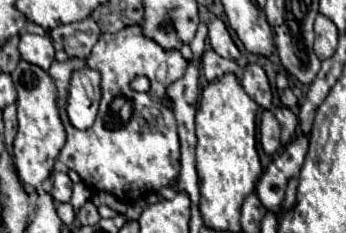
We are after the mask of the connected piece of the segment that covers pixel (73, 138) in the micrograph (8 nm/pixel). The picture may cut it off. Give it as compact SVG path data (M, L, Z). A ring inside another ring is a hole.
M138 24L126 26L116 34L102 34L86 60L54 60L48 74L56 84L58 112L66 128L66 144L60 150L58 160L64 162L68 168L76 170L90 192L110 192L124 204L134 202L144 192L158 192L162 186L168 186L170 180L178 178L180 172L180 142L174 114L162 102L166 96L166 88L178 78L182 78L186 68L188 62L184 60L180 50L164 50L158 42L152 42L152 38L144 38L144 32ZM84 66L96 68L102 74L102 100L92 132L90 128L76 130L66 116L70 74L72 70ZM136 76L146 76L150 80L150 96L130 88L130 82ZM146 106L154 106L164 114L162 132L142 132L142 128L138 126L138 116Z

